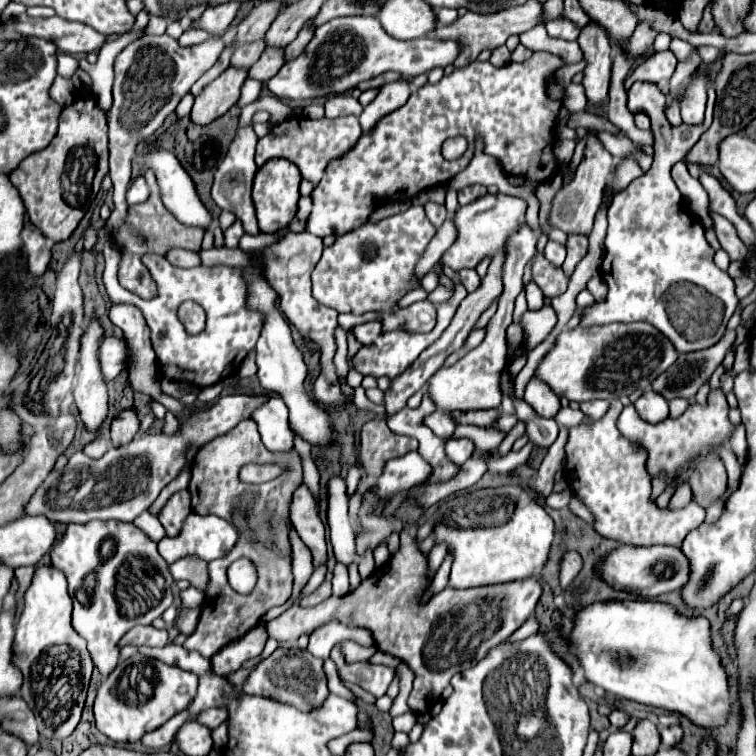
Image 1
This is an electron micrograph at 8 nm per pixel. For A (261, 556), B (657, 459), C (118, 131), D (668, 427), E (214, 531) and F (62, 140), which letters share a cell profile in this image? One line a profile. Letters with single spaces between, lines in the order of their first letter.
A
B D
C
E
F

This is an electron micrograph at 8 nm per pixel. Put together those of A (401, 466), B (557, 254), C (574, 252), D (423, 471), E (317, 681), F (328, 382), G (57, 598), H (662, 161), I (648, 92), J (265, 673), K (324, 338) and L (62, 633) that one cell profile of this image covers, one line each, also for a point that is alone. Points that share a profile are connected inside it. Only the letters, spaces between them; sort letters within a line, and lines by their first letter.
A D
B
C
E J
F K
G L
H I

